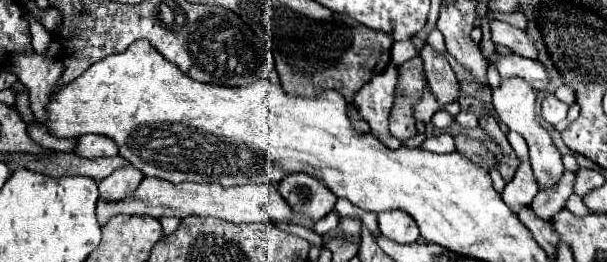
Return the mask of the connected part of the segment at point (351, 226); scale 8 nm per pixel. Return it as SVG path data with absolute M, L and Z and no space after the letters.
M340 218L340 226L338 226L348 238L356 238L360 236L360 224L356 218Z

